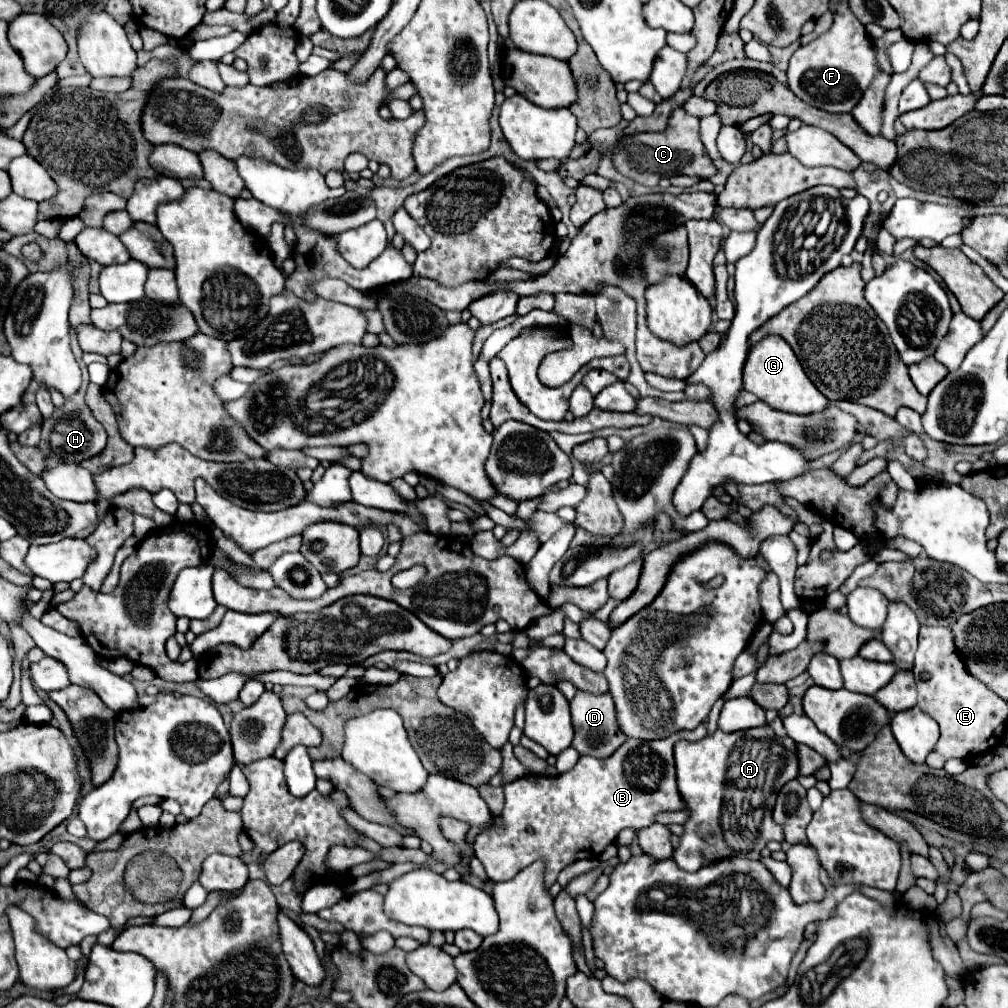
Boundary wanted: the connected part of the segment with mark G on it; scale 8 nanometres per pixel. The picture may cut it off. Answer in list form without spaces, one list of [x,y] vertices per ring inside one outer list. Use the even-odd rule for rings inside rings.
[[[767,336],[751,348],[743,370],[743,382],[745,390],[753,392],[759,400],[767,402],[771,408],[781,412],[821,412],[829,404],[829,400],[811,384],[791,346],[781,336]]]

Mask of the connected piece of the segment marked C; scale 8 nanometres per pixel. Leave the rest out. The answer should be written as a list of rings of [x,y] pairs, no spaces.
[[[675,108],[669,116],[669,124],[665,130],[637,132],[637,134],[619,138],[613,144],[613,154],[611,154],[611,162],[615,170],[631,178],[633,182],[649,186],[649,188],[657,186],[661,178],[671,178],[677,174],[689,174],[689,176],[699,176],[699,178],[713,176],[717,170],[699,140],[697,122],[699,118],[689,116],[683,108]]]

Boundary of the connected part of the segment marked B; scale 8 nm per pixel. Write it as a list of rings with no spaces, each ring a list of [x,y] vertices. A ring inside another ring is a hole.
[[[705,724],[691,732],[677,732],[663,740],[625,740],[613,756],[599,760],[581,756],[579,762],[559,776],[529,774],[503,786],[505,806],[501,830],[483,830],[473,840],[475,856],[485,866],[489,880],[515,878],[517,872],[541,860],[545,864],[545,886],[553,886],[557,874],[575,860],[599,858],[625,828],[639,832],[651,826],[653,816],[667,810],[683,810],[683,800],[675,788],[673,746],[679,740],[701,740],[707,736]],[[533,828],[533,834],[527,832]]]

